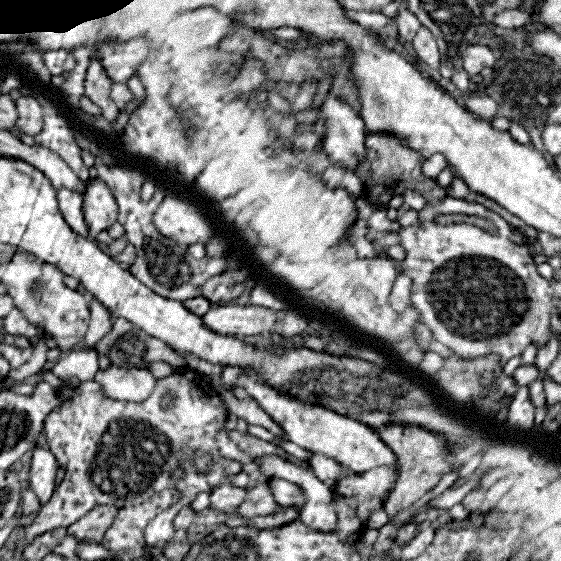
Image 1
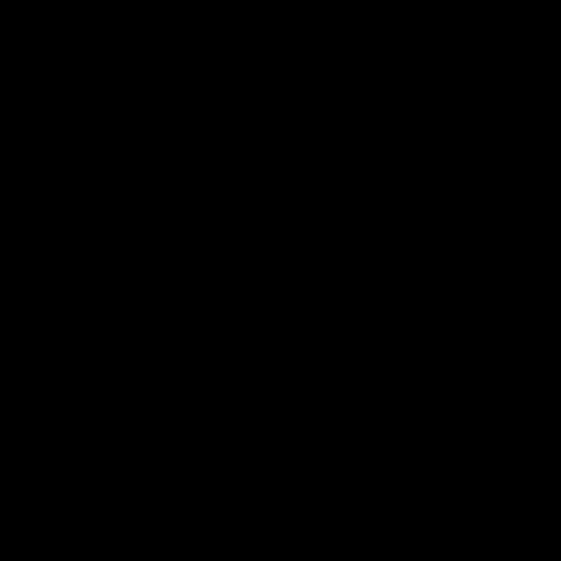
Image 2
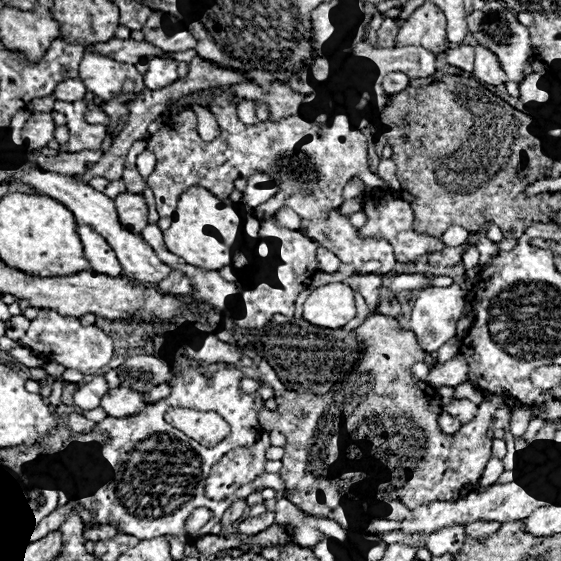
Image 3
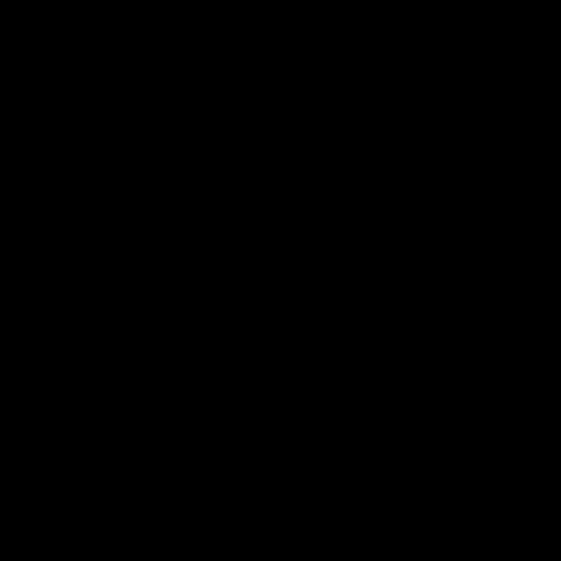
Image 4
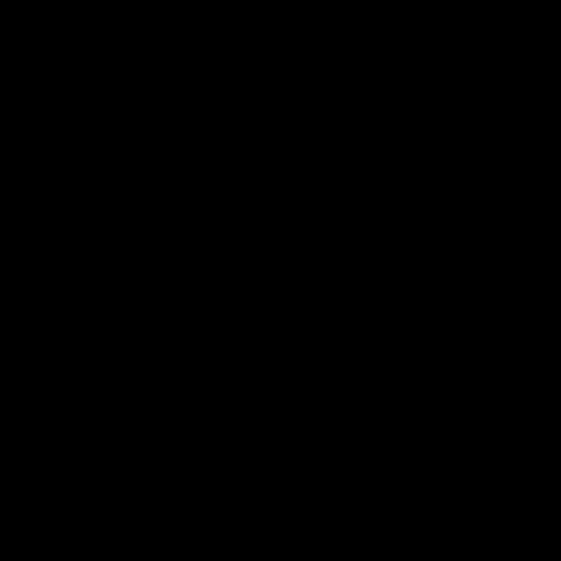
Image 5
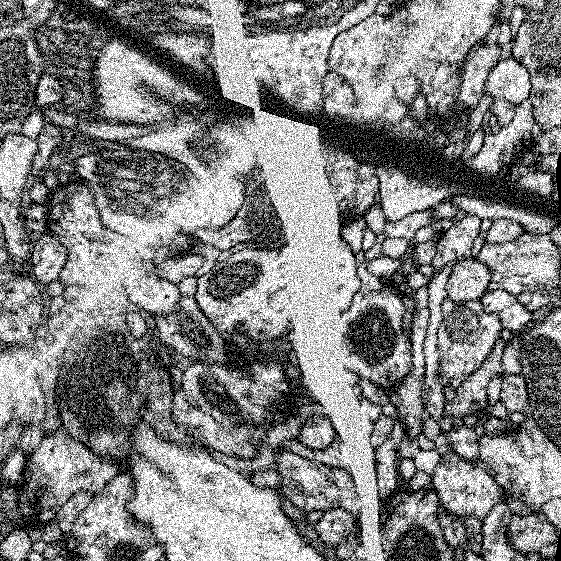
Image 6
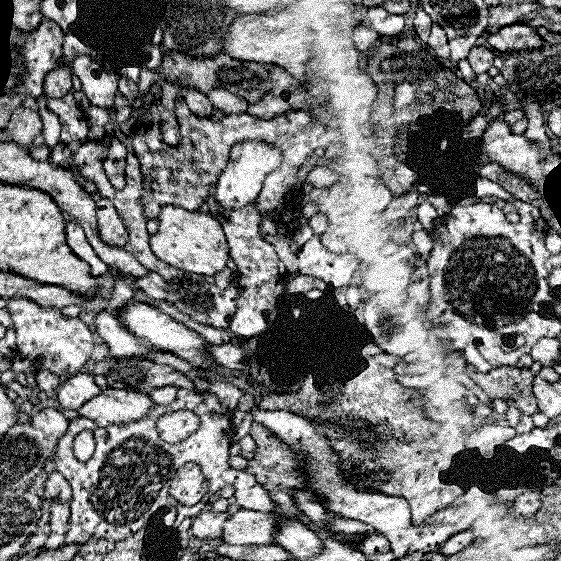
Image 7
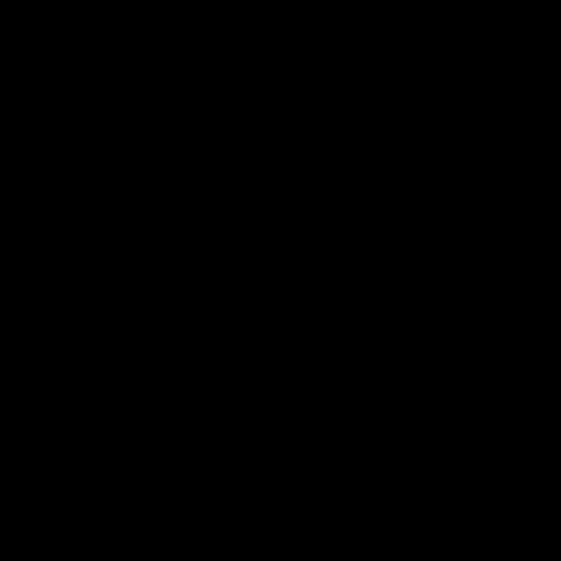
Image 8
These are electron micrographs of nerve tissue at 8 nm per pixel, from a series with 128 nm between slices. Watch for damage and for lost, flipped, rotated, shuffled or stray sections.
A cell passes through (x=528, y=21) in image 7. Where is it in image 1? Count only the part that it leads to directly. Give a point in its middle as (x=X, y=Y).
(x=509, y=19)

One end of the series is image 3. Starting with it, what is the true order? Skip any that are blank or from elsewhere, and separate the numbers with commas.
3, 7, 1, 6

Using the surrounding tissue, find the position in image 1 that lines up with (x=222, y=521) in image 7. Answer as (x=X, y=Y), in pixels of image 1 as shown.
(x=246, y=497)

